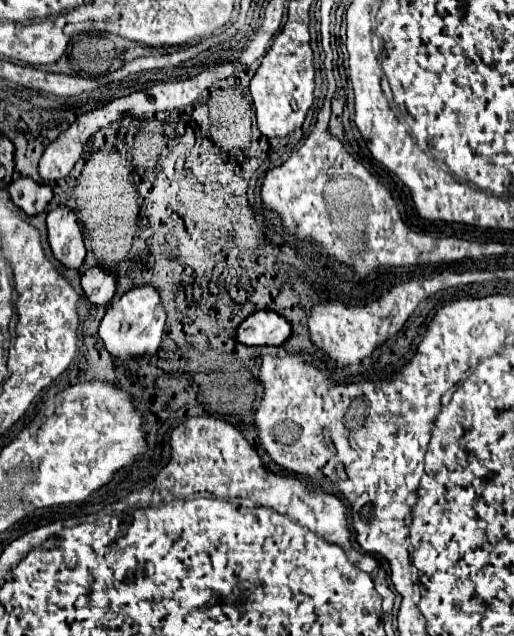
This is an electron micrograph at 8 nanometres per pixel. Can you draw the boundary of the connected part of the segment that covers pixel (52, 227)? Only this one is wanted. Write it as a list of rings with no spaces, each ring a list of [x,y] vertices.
[[[58,207],[48,213],[48,243],[52,247],[54,257],[66,269],[80,269],[86,257],[86,247],[82,241],[82,229],[76,223],[76,215],[66,209]]]

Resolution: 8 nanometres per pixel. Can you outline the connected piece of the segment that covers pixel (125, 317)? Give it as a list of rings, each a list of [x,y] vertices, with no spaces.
[[[144,285],[124,293],[104,315],[98,335],[104,343],[104,349],[120,359],[136,359],[146,355],[156,355],[160,347],[160,339],[164,333],[166,313],[160,303],[160,295],[154,287]]]

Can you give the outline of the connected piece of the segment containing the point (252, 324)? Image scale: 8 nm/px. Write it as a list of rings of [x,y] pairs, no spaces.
[[[256,311],[250,317],[246,317],[238,331],[236,341],[248,347],[258,345],[282,345],[290,337],[290,323],[280,315],[274,315],[274,311]]]

